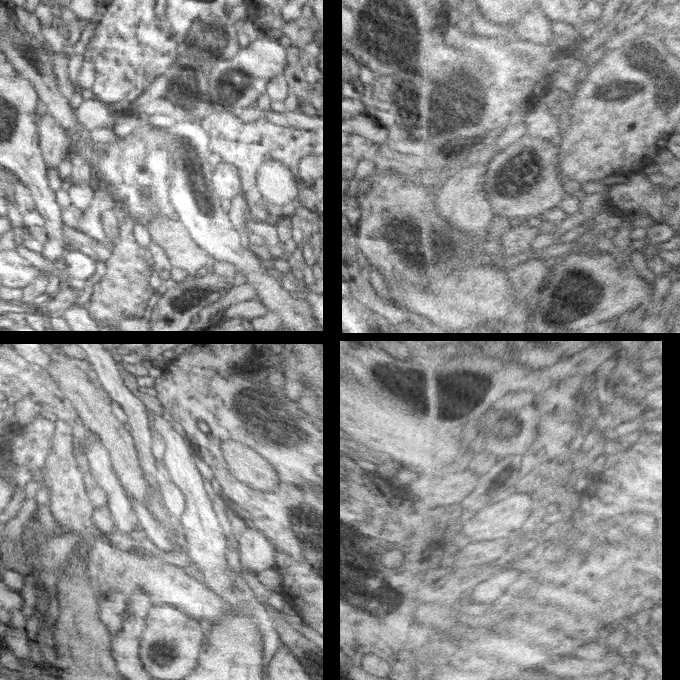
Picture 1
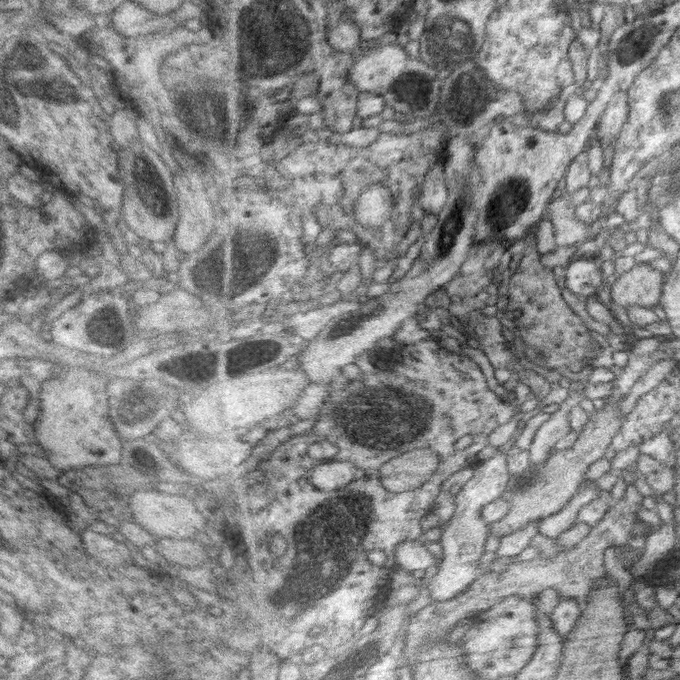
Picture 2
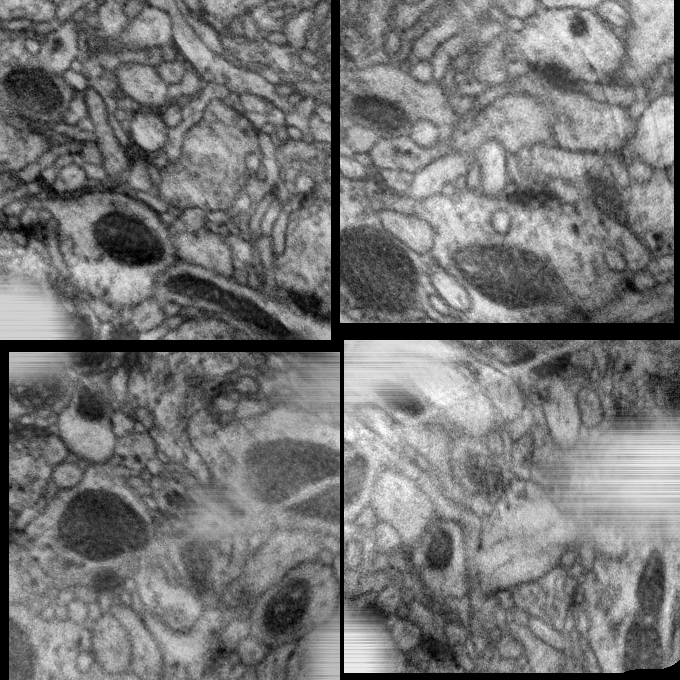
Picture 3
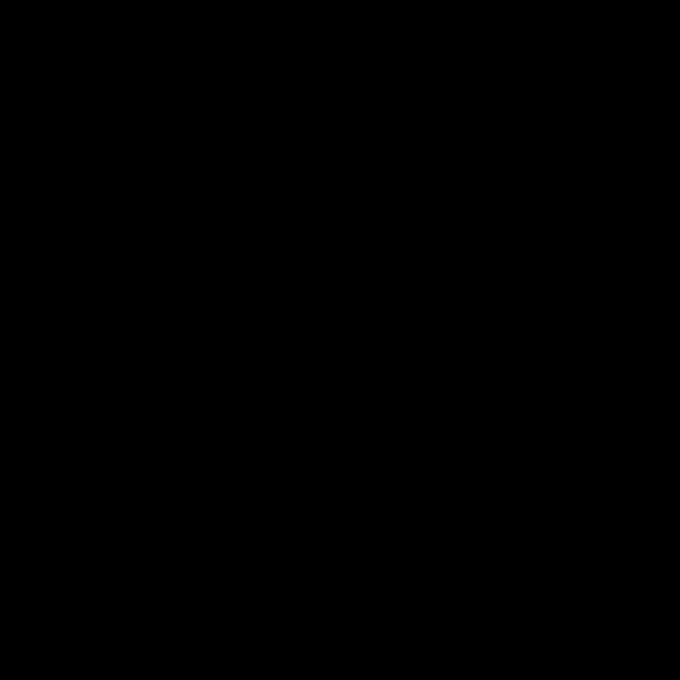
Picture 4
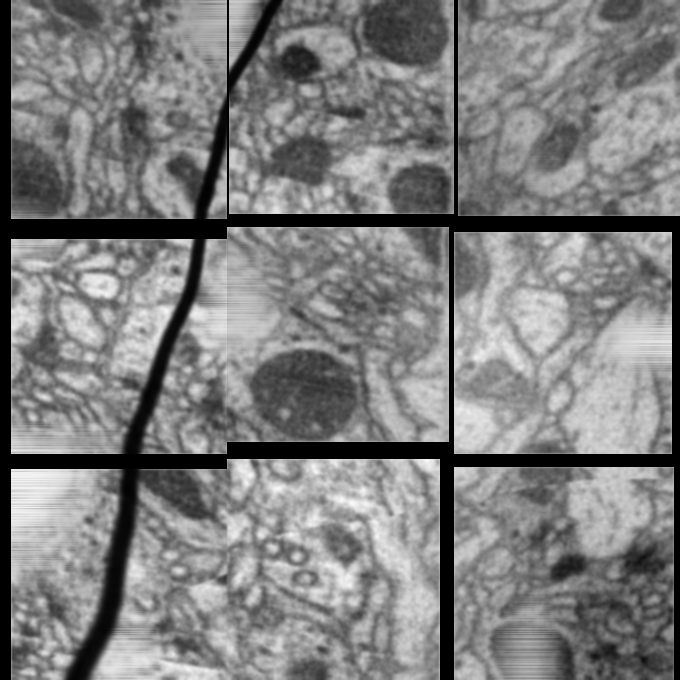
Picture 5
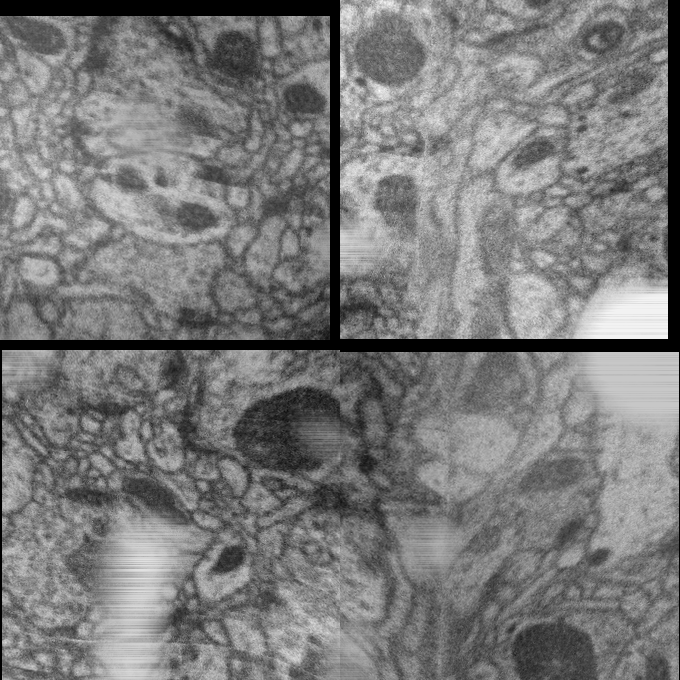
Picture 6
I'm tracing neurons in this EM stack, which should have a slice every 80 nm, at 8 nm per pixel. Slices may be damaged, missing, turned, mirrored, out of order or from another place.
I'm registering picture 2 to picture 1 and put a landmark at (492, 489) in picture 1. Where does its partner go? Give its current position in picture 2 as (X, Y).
(160, 471)

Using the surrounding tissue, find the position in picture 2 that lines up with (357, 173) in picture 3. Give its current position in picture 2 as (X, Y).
(486, 443)

